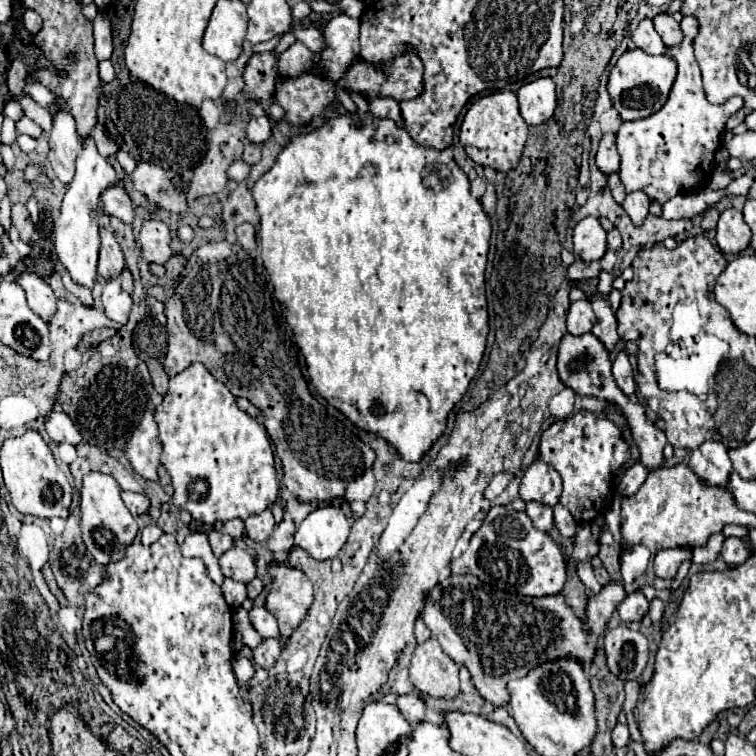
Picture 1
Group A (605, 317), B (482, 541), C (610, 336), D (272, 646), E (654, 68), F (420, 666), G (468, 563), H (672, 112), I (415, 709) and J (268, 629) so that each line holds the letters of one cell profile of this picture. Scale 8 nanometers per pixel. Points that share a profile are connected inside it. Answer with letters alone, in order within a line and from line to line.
A C
B G
D
E
F
H
I
J

